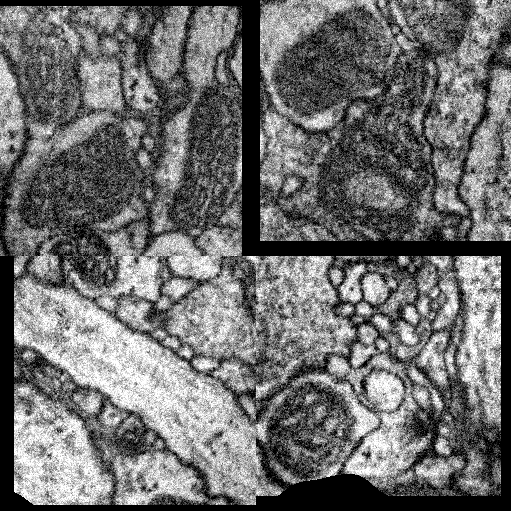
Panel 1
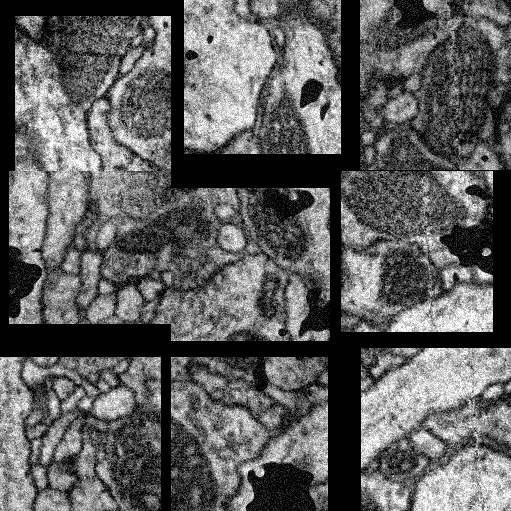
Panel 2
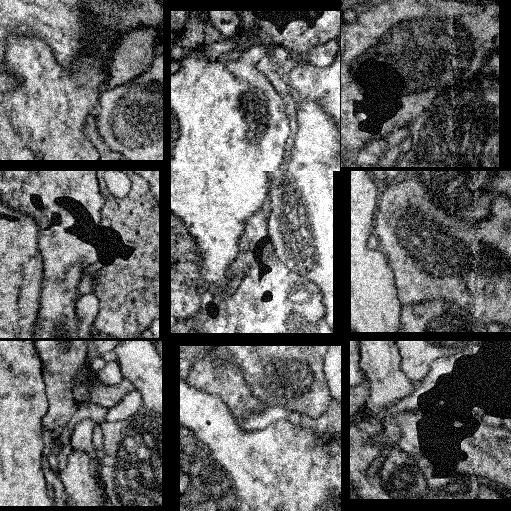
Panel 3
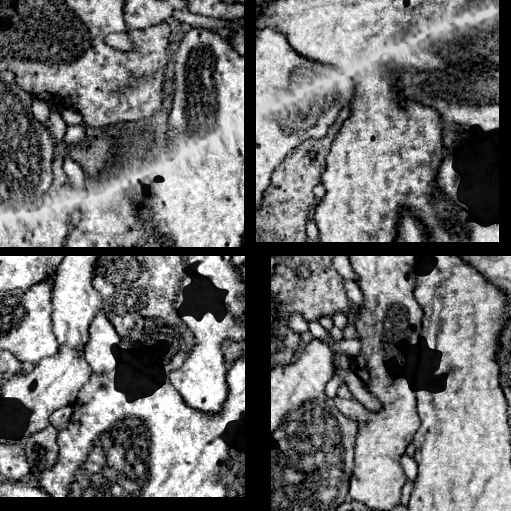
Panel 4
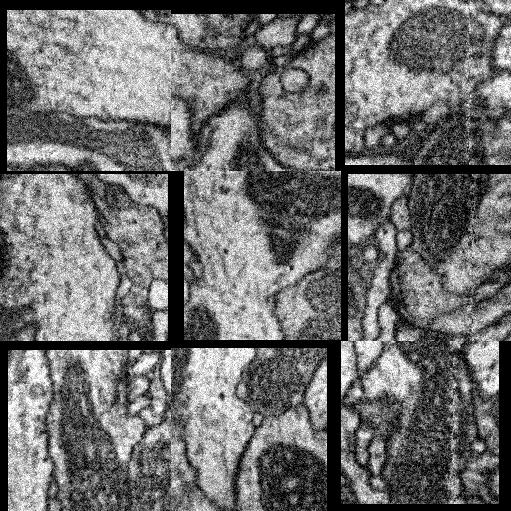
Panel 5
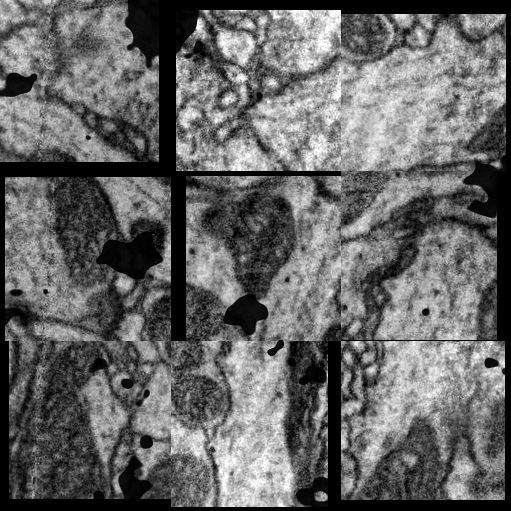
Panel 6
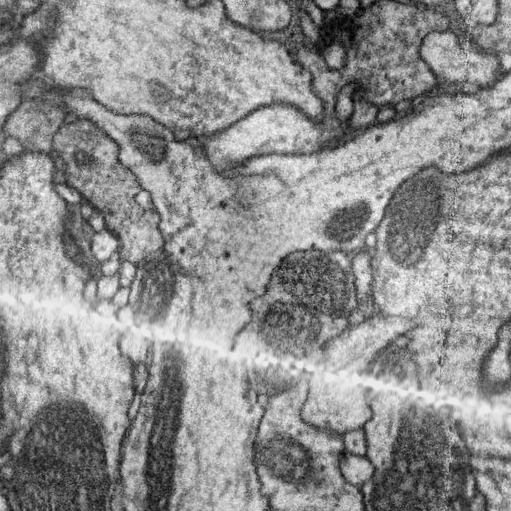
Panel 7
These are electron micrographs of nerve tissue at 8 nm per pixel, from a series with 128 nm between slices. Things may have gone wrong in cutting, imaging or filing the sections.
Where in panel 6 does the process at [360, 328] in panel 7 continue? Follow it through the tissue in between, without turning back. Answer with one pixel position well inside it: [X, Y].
[73, 340]

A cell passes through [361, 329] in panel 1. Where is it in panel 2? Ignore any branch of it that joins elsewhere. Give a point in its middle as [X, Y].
[120, 402]

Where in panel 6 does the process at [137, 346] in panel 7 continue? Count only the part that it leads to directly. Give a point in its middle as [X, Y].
[348, 409]

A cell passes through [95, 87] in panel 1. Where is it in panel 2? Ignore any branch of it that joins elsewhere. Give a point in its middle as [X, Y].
[402, 109]

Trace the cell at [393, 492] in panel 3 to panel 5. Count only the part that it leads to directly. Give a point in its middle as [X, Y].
[379, 450]

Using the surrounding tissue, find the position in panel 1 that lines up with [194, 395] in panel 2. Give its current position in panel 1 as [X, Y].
[283, 350]

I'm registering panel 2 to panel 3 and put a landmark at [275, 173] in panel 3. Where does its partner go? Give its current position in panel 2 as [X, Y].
[270, 127]

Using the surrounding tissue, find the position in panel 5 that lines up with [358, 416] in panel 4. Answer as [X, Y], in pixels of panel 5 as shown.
[115, 444]

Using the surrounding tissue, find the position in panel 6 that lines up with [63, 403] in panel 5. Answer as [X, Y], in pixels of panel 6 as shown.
[433, 425]

